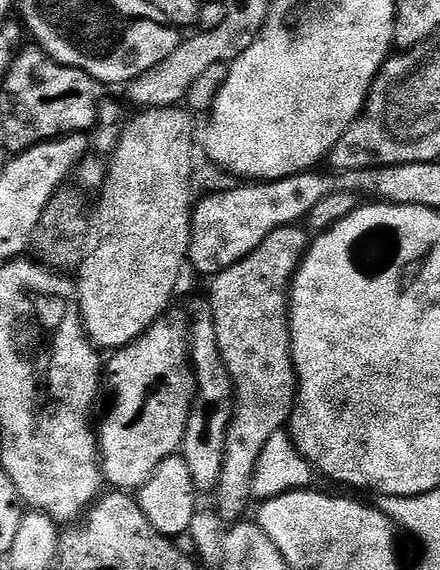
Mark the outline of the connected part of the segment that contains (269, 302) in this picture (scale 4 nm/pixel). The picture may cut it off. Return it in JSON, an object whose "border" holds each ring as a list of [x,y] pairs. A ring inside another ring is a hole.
{"border":[[[302,225],[277,228],[245,260],[225,268],[225,272],[210,279],[209,301],[213,321],[217,328],[217,344],[221,348],[221,360],[229,368],[229,376],[235,385],[235,415],[231,417],[231,427],[225,436],[225,460],[221,464],[221,480],[216,484],[213,497],[219,507],[217,513],[228,524],[237,523],[244,517],[247,501],[252,501],[251,485],[253,472],[257,472],[257,460],[265,452],[265,444],[274,434],[280,433],[288,425],[291,412],[295,409],[297,379],[295,365],[291,359],[291,315],[289,299],[291,281],[303,263],[309,245],[309,234]]]}

